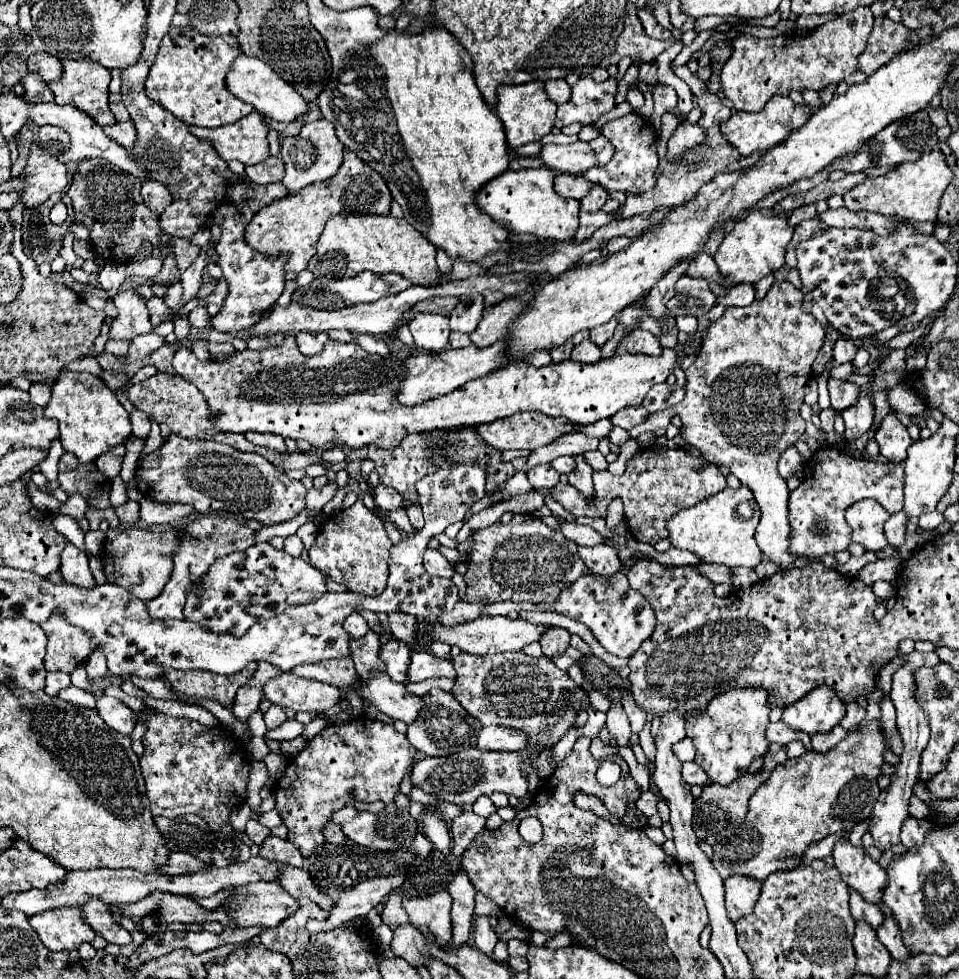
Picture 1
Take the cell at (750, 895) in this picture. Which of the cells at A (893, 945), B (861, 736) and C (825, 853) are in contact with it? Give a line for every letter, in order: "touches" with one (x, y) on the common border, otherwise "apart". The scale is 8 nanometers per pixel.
A: apart
B: touches (743, 876)
C: apart

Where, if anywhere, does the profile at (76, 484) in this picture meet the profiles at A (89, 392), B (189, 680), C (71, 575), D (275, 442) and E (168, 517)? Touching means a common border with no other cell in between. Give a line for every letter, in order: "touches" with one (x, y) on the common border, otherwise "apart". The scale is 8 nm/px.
A: touches (77, 459)
B: apart
C: apart
D: apart
E: apart

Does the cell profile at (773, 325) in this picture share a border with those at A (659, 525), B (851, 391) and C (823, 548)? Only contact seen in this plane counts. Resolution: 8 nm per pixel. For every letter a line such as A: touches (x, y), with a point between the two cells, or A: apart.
A: touches (708, 462)
B: apart
C: touches (789, 526)

